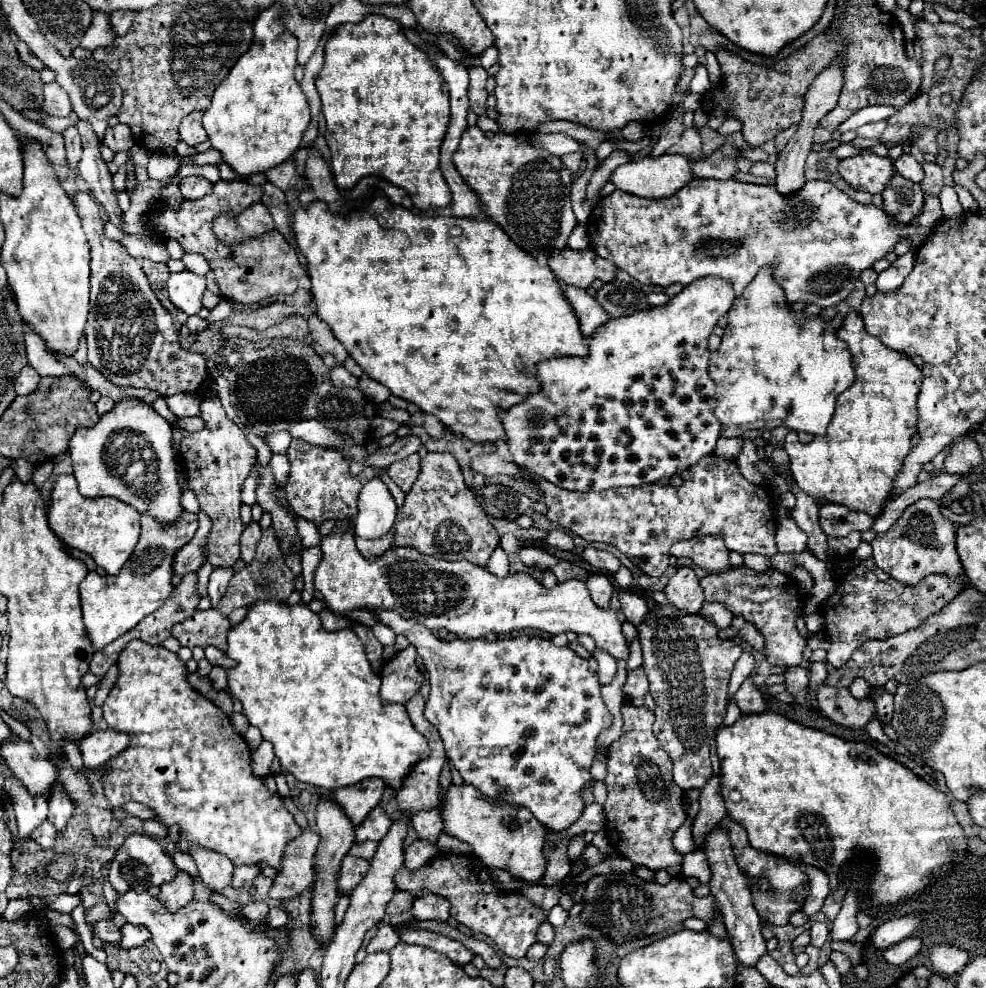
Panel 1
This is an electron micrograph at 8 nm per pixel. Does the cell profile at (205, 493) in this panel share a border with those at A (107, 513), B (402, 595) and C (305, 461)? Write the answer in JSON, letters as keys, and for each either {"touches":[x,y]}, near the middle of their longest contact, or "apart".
{"A":"apart","B":"apart","C":"apart"}

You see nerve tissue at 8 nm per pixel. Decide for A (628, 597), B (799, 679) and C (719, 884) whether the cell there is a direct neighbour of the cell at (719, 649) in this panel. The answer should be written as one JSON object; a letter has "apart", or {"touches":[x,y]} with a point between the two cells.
{"A":{"touches":[644,620]},"B":"apart","C":"apart"}

